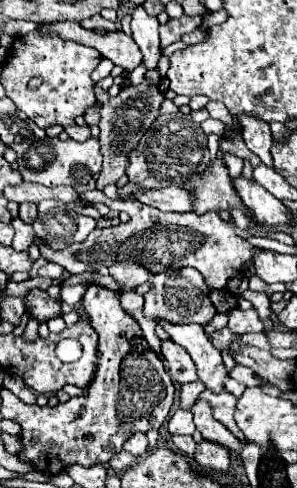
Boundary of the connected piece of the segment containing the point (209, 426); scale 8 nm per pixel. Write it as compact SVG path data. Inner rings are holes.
M197 400L195 406L191 408L193 416L195 416L195 426L197 430L203 434L205 440L209 442L215 442L215 444L221 444L225 446L227 450L231 452L241 452L243 450L243 442L237 440L231 432L227 432L211 414L211 406L209 402L203 402L203 400Z

